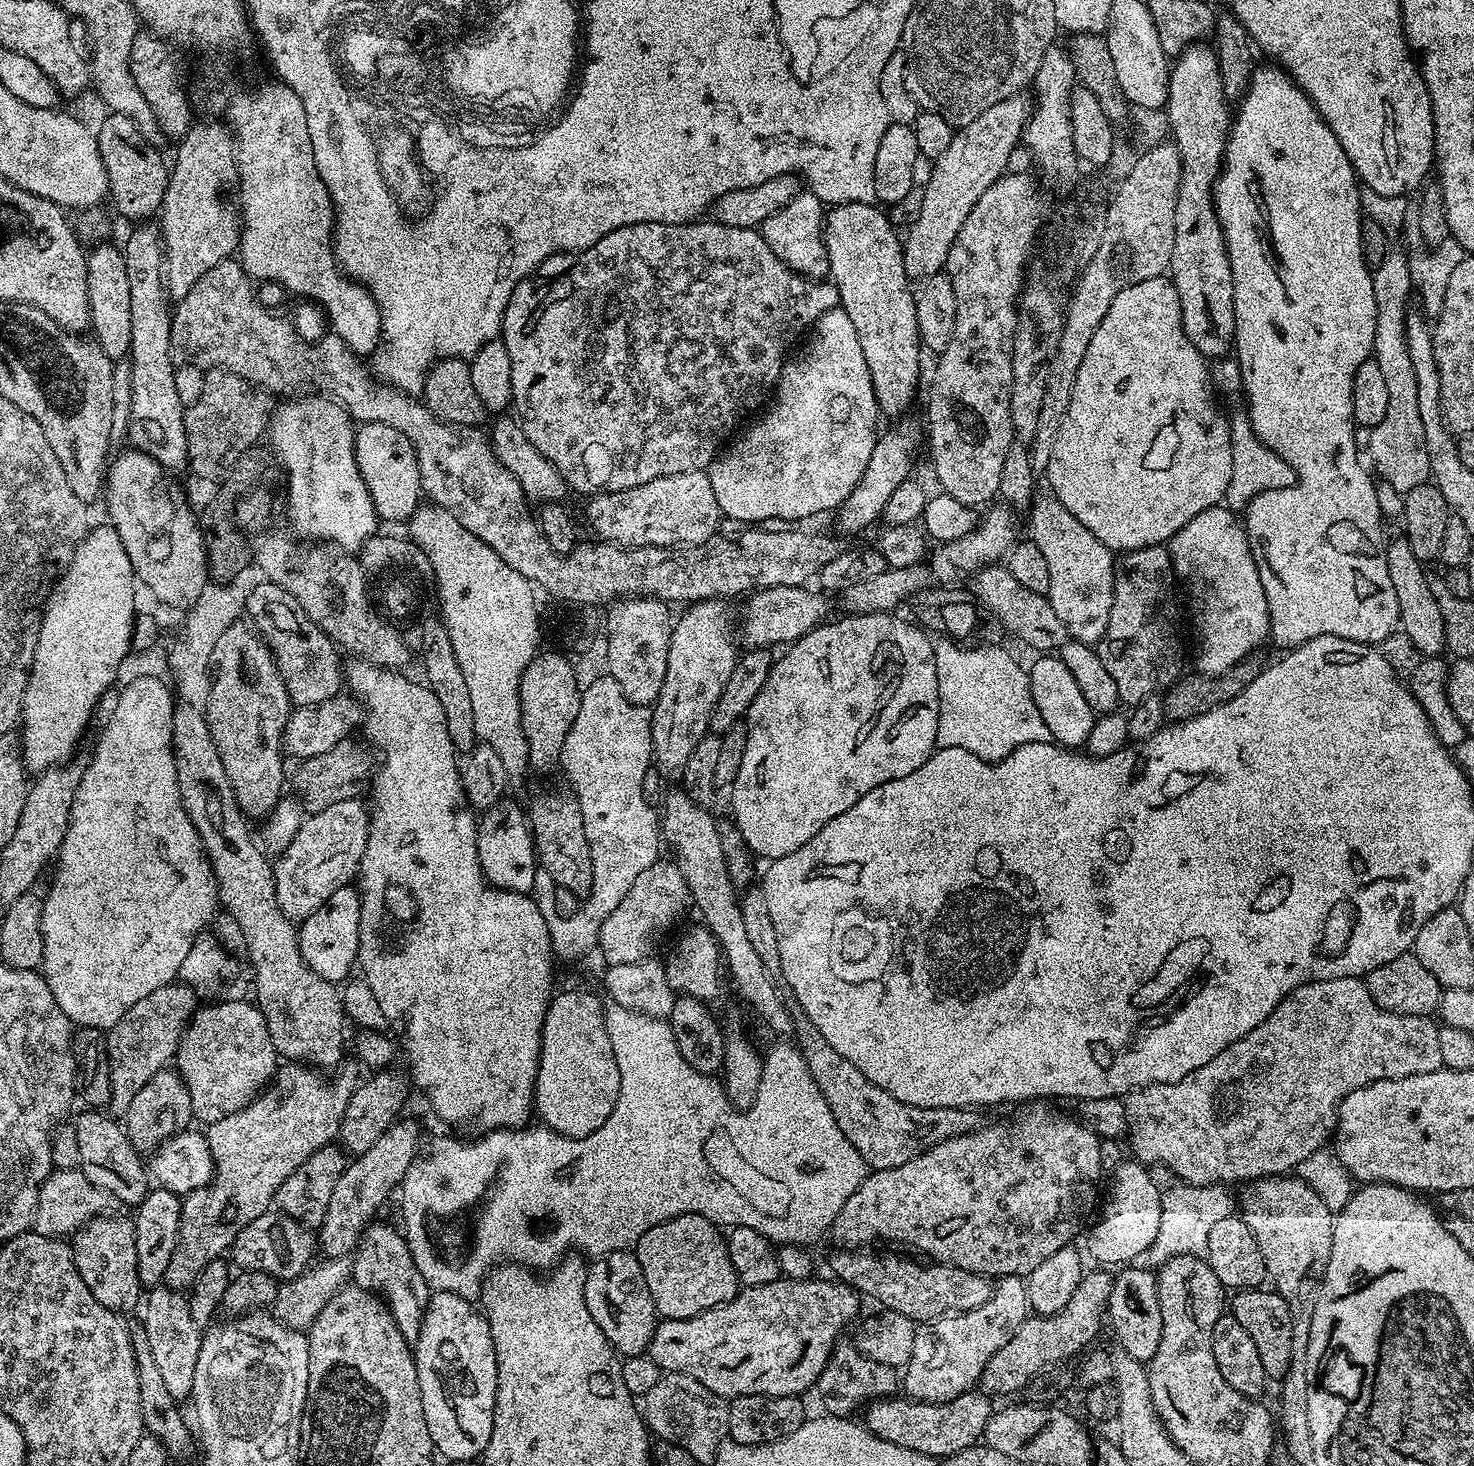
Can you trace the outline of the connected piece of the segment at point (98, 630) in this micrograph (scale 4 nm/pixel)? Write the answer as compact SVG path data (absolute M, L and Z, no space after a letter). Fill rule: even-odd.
M103 523L97 528L95 525L76 547L70 566L61 572L60 579L48 593L48 603L40 617L40 633L32 668L28 671L18 721L19 747L22 749L24 767L32 774L55 768L75 753L72 751L83 738L84 731L92 720L92 712L94 716L101 698L113 687L116 671L119 670L124 655L132 648L133 624L138 615L137 585L134 583L132 563L122 546L122 538L118 538L111 523Z

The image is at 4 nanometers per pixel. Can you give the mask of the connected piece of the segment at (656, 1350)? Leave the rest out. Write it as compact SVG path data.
M781 1278L770 1282L766 1286L744 1288L737 1292L736 1297L730 1302L719 1304L717 1308L711 1308L697 1316L682 1318L681 1320L661 1319L656 1325L656 1329L652 1335L652 1341L648 1343L646 1354L664 1372L681 1372L682 1374L686 1374L690 1378L702 1382L702 1386L706 1386L706 1390L714 1390L714 1394L725 1398L749 1396L750 1394L762 1394L763 1396L800 1396L804 1394L807 1388L811 1389L813 1385L815 1385L817 1378L822 1374L822 1370L830 1358L833 1348L836 1347L838 1341L841 1339L840 1331L859 1314L860 1300L862 1301L861 1293L857 1292L851 1284L841 1284L840 1281L835 1278L827 1278L828 1280L816 1279L817 1278Z

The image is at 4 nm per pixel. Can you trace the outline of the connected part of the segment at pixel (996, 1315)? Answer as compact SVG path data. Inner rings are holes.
M1002 1276L995 1281L992 1296L982 1306L955 1316L924 1322L914 1334L913 1353L902 1372L902 1388L922 1404L941 1404L977 1387L982 1370L1030 1315L1028 1285L1019 1276Z

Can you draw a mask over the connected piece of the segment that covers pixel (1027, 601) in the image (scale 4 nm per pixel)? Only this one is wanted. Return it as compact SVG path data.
M1003 563L988 564L972 573L966 581L967 591L971 592L977 605L989 608L1018 639L1026 645L1046 654L1057 651L1069 639L1065 623L1054 612L1048 597L1036 591L1027 590L1010 574L1010 570Z

